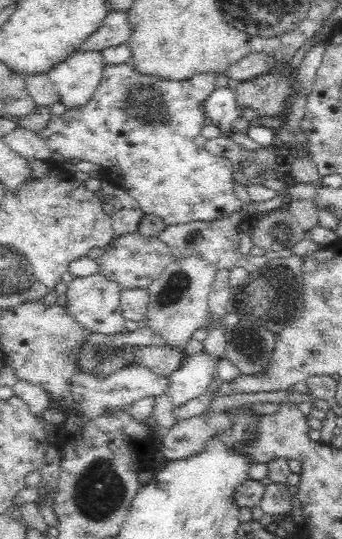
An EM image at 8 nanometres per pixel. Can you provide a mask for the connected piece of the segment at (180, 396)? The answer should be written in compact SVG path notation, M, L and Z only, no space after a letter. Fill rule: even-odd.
M204 351L192 356L186 354L182 368L167 378L166 395L170 397L173 409L204 395L214 380L217 368L214 357Z

